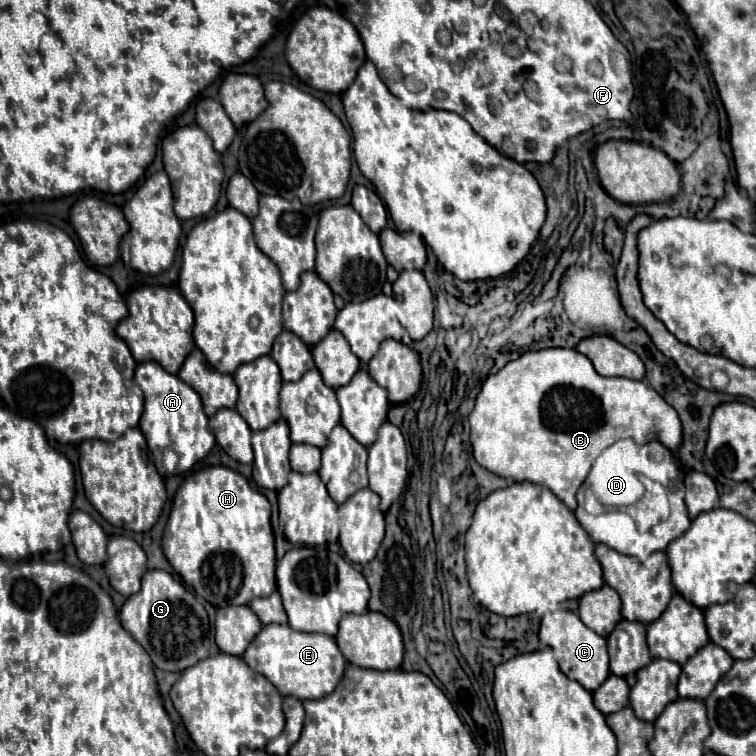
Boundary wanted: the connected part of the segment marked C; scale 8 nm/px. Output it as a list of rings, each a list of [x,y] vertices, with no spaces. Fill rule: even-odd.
[[[579,608],[577,611],[557,610],[557,612],[545,614],[541,620],[539,640],[553,650],[561,672],[567,678],[579,682],[585,690],[593,692],[607,680],[607,676],[609,676],[607,640],[581,622]]]

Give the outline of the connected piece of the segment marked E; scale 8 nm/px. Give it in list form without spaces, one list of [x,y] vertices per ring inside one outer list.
[[[289,624],[263,626],[253,644],[245,650],[243,660],[255,672],[261,672],[281,692],[281,696],[297,696],[299,700],[327,696],[339,684],[345,670],[345,658],[331,636],[297,632]]]

